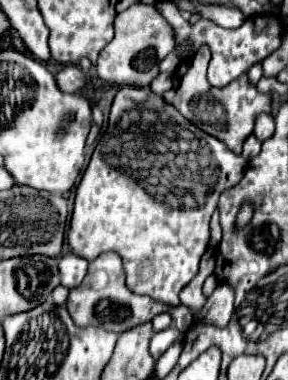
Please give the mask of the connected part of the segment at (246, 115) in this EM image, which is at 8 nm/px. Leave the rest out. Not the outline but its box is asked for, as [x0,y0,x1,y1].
[164,47,270,153]

